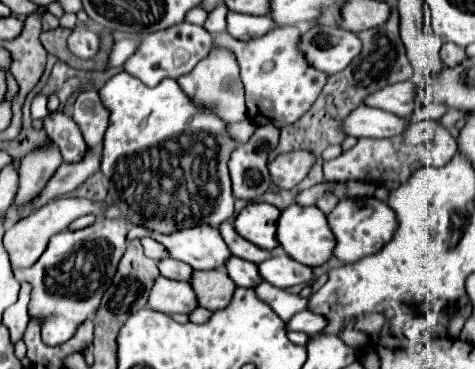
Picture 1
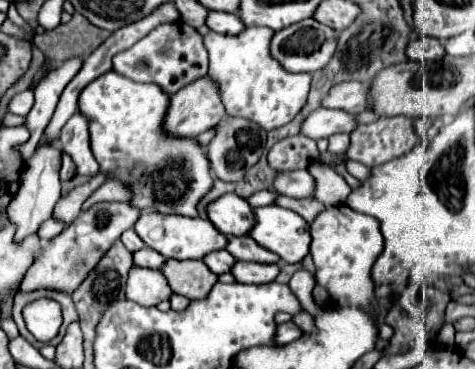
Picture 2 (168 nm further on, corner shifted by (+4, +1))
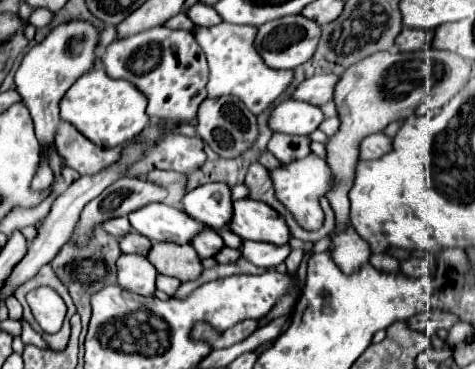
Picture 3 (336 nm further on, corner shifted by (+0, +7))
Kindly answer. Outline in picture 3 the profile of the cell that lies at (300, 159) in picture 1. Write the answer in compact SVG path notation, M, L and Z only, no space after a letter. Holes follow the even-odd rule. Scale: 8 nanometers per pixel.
M273 133L267 149L281 163L291 163L291 161L303 159L311 153L309 137L297 137L297 135L285 135L285 133Z

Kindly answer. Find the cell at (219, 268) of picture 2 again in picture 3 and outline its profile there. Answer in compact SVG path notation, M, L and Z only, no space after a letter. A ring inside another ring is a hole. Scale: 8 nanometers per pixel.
M203 229L191 239L191 247L197 251L199 257L213 257L223 247L223 239L213 229Z

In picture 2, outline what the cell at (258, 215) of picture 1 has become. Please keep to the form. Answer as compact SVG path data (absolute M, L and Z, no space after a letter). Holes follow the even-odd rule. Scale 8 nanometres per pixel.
M223 195L207 209L211 223L223 235L249 235L255 227L255 211L247 199L239 195Z

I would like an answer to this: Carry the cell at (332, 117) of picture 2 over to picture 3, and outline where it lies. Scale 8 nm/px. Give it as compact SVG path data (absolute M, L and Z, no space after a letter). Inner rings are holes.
M281 101L269 111L267 125L273 133L287 135L311 135L323 121L323 113L315 105L303 101Z

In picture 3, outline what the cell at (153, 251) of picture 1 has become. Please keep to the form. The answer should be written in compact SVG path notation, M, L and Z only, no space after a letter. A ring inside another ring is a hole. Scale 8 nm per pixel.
M115 217L115 219L103 221L99 227L105 229L109 235L115 235L115 237L123 237L123 233L131 231L131 225L129 225L127 217Z

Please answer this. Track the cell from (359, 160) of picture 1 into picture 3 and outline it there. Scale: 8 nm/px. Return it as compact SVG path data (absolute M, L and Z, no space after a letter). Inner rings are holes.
M383 133L365 137L361 143L361 159L379 159L391 151L391 145L393 145L393 141L387 139Z

